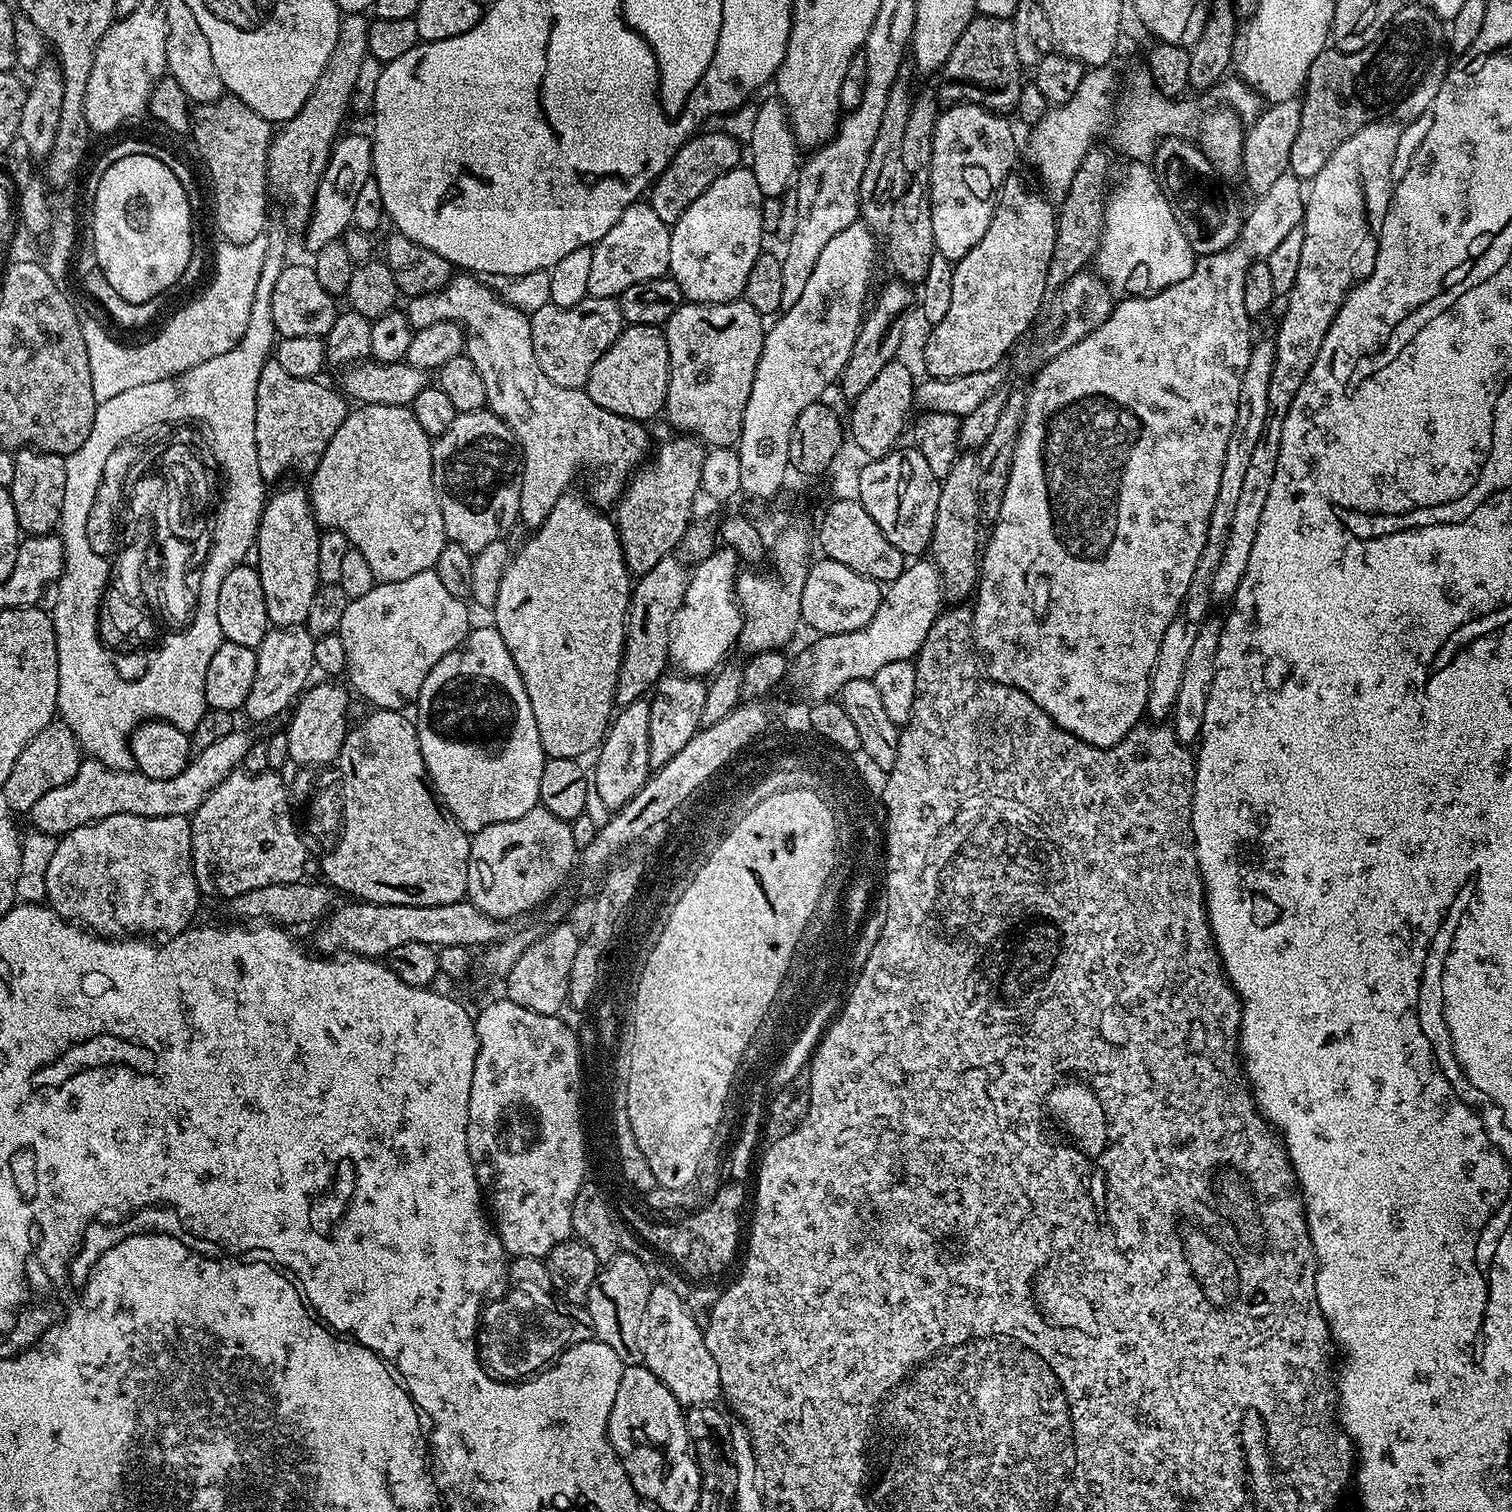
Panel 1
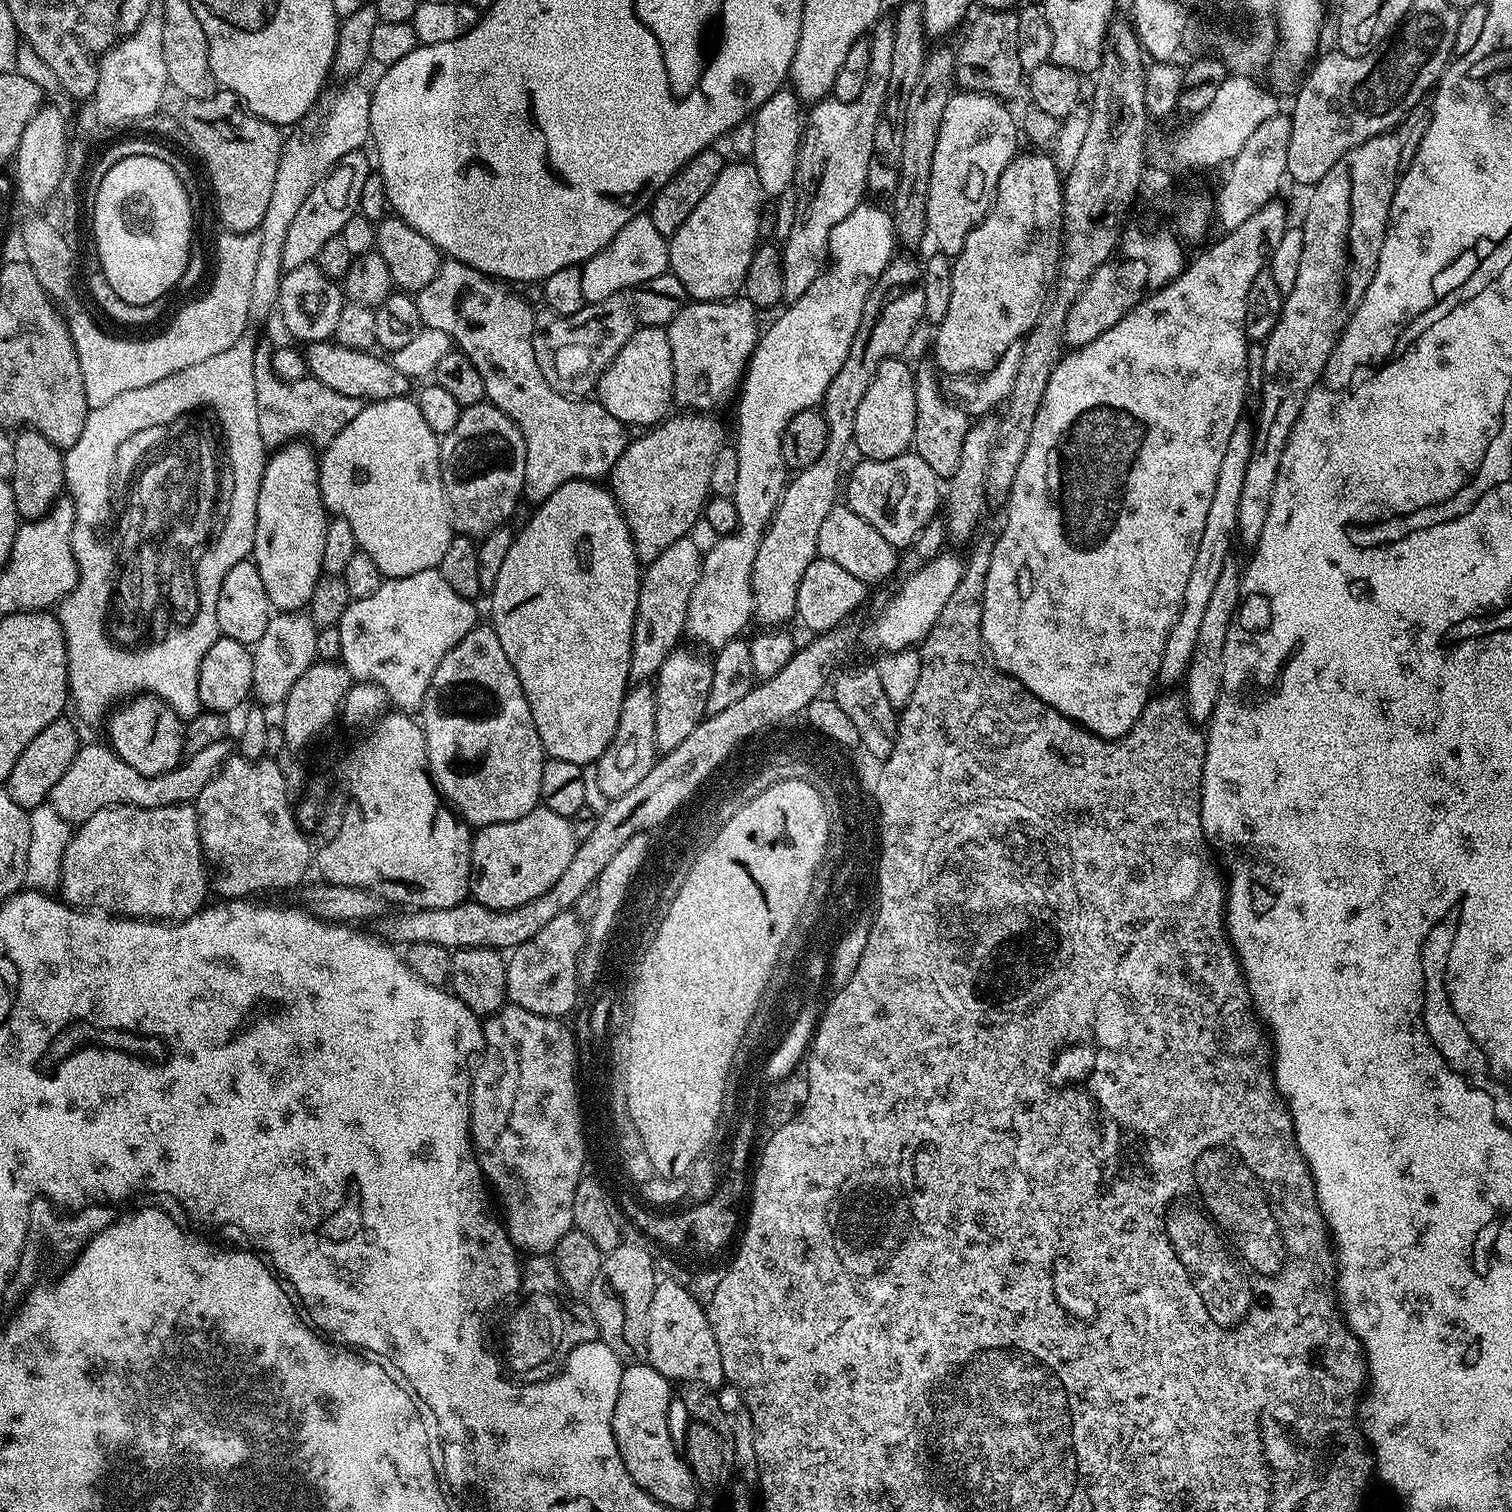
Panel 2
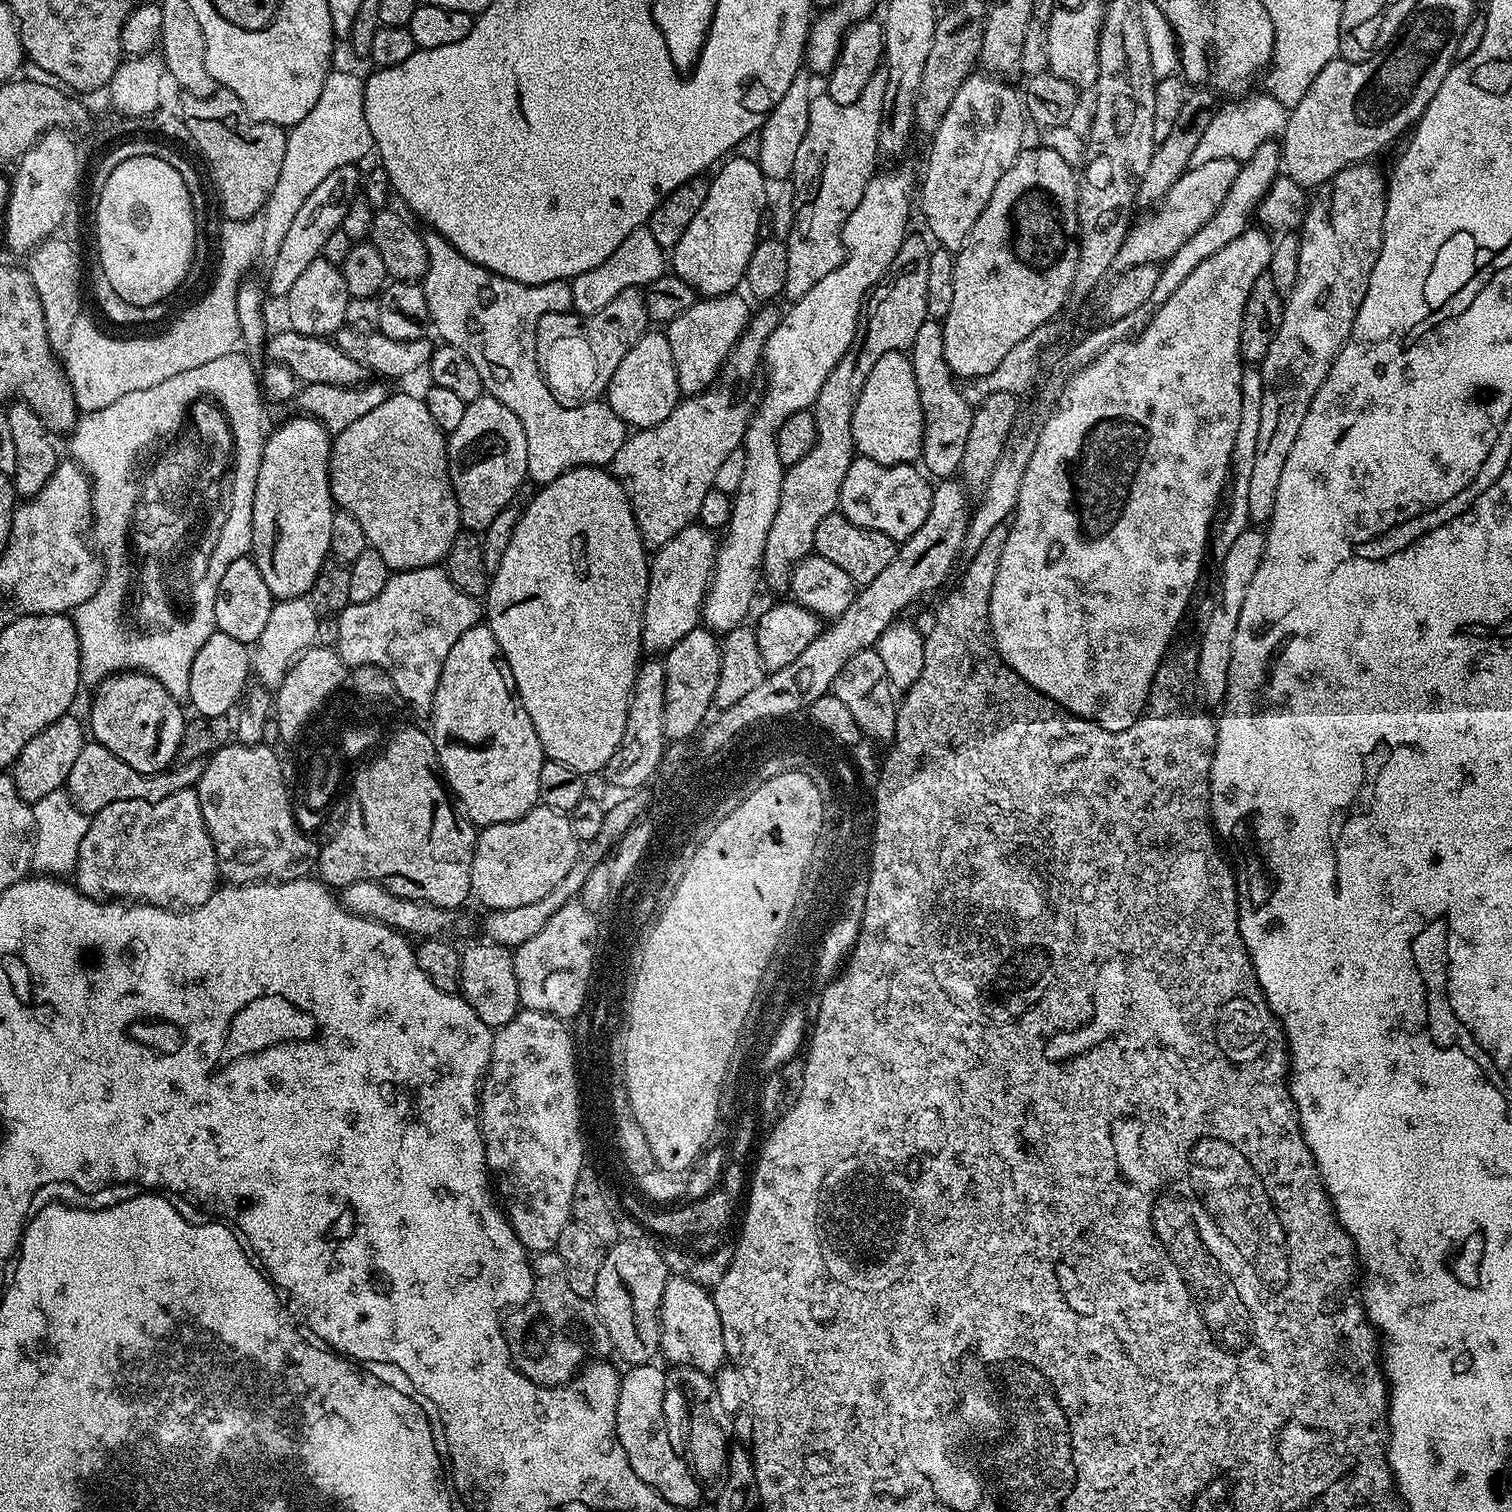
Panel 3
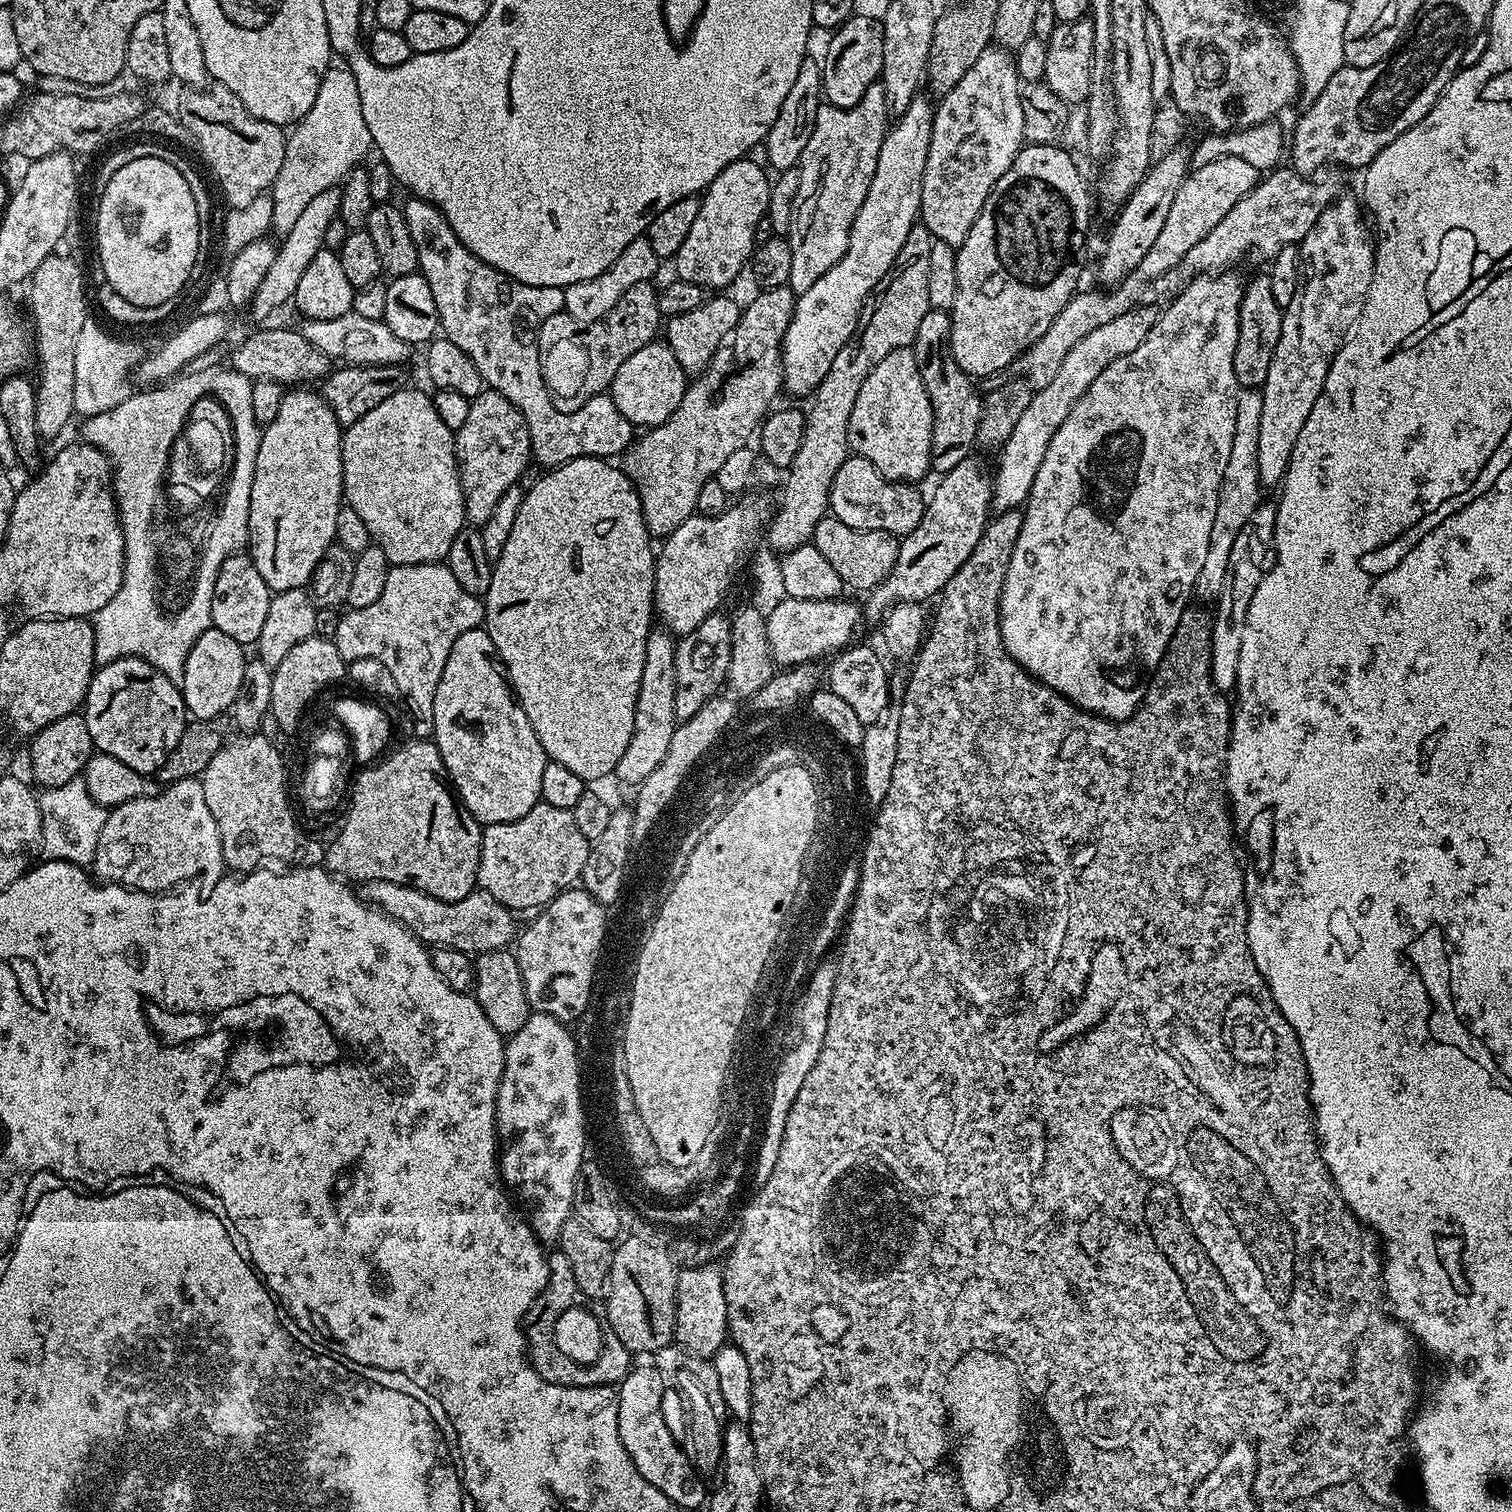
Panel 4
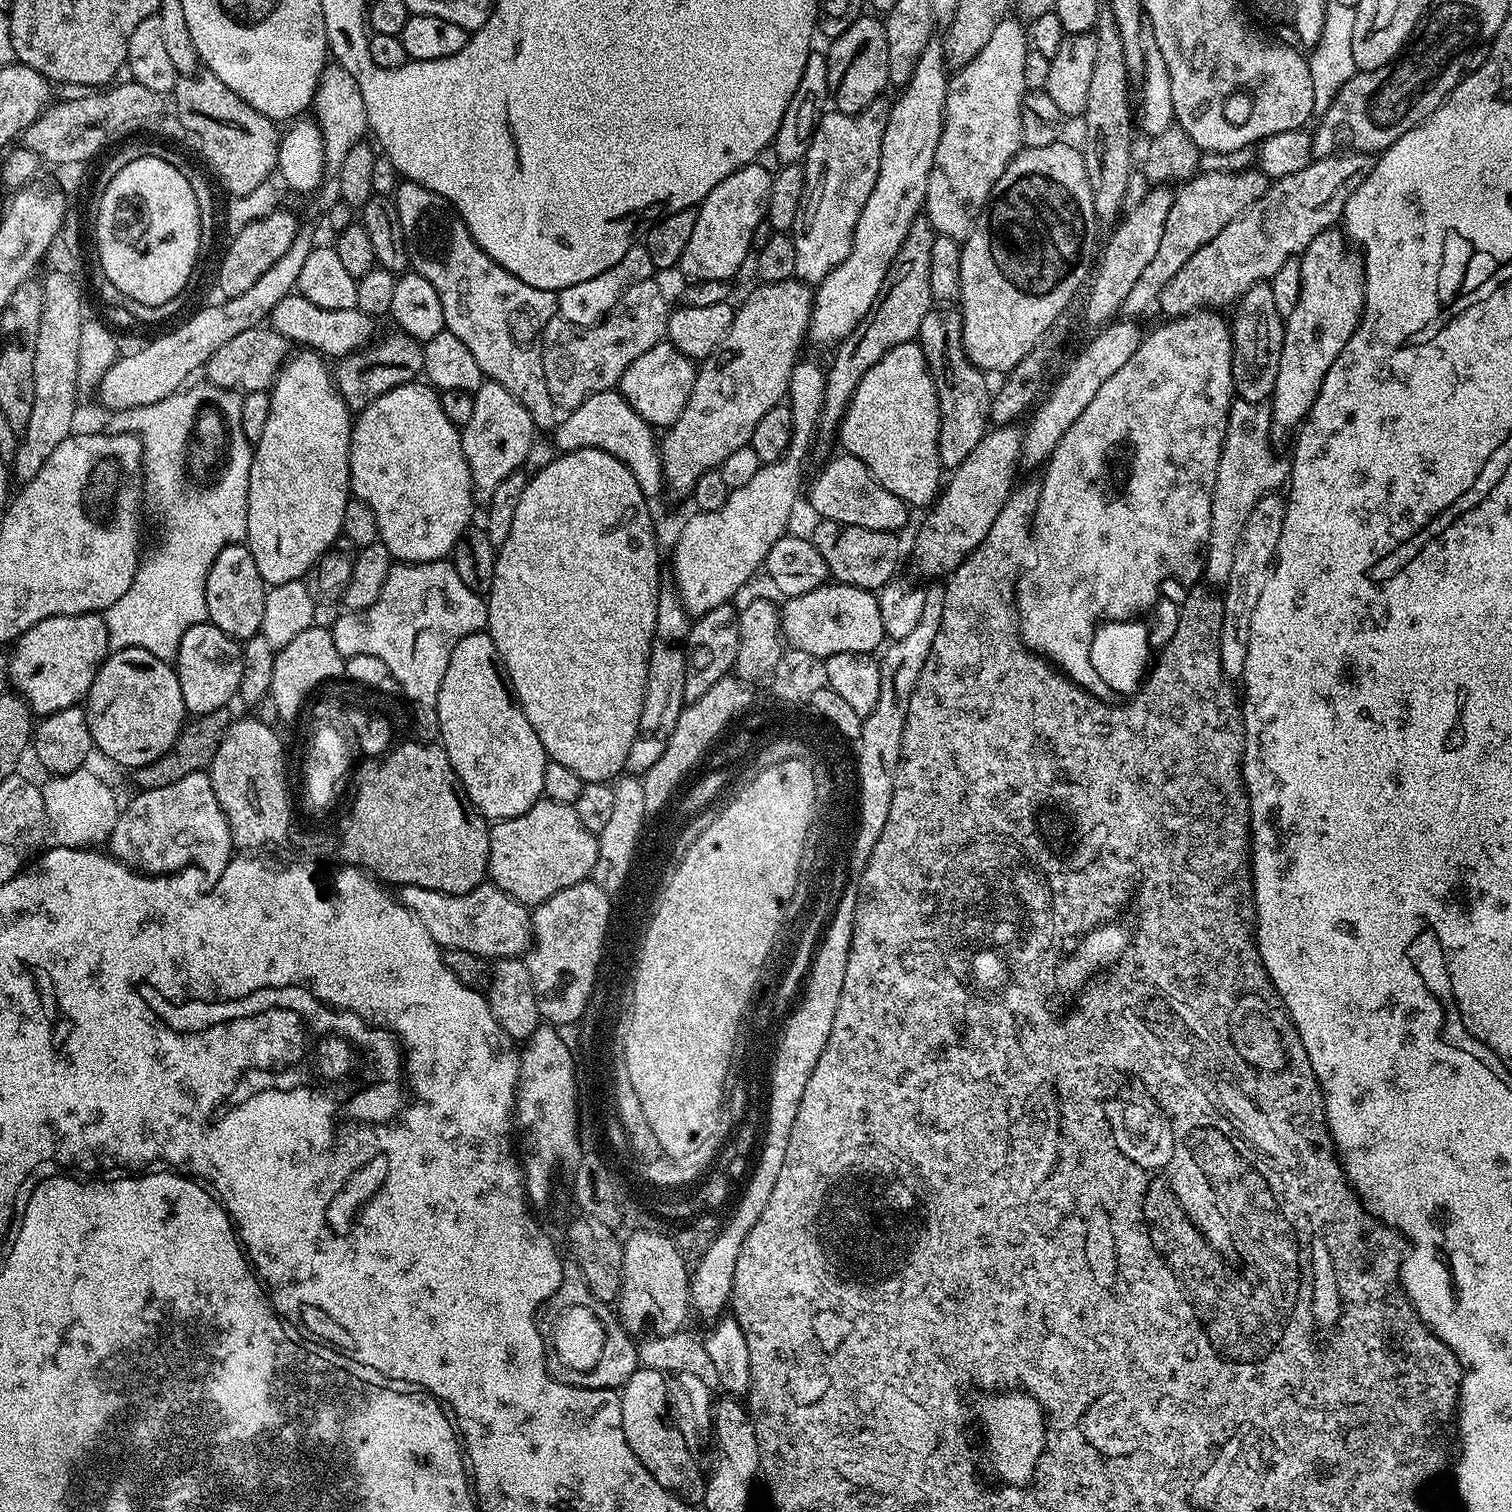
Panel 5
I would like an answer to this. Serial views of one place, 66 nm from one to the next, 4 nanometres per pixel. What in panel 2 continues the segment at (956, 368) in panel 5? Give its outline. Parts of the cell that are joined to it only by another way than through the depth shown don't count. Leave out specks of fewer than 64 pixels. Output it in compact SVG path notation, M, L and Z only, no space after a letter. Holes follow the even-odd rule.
M922 374L916 376L916 417L912 448L941 481L951 480L954 470L958 470L958 458L962 458L962 442L966 442L969 423L969 416L960 409L959 404L945 396L939 379L936 381L934 377Z

